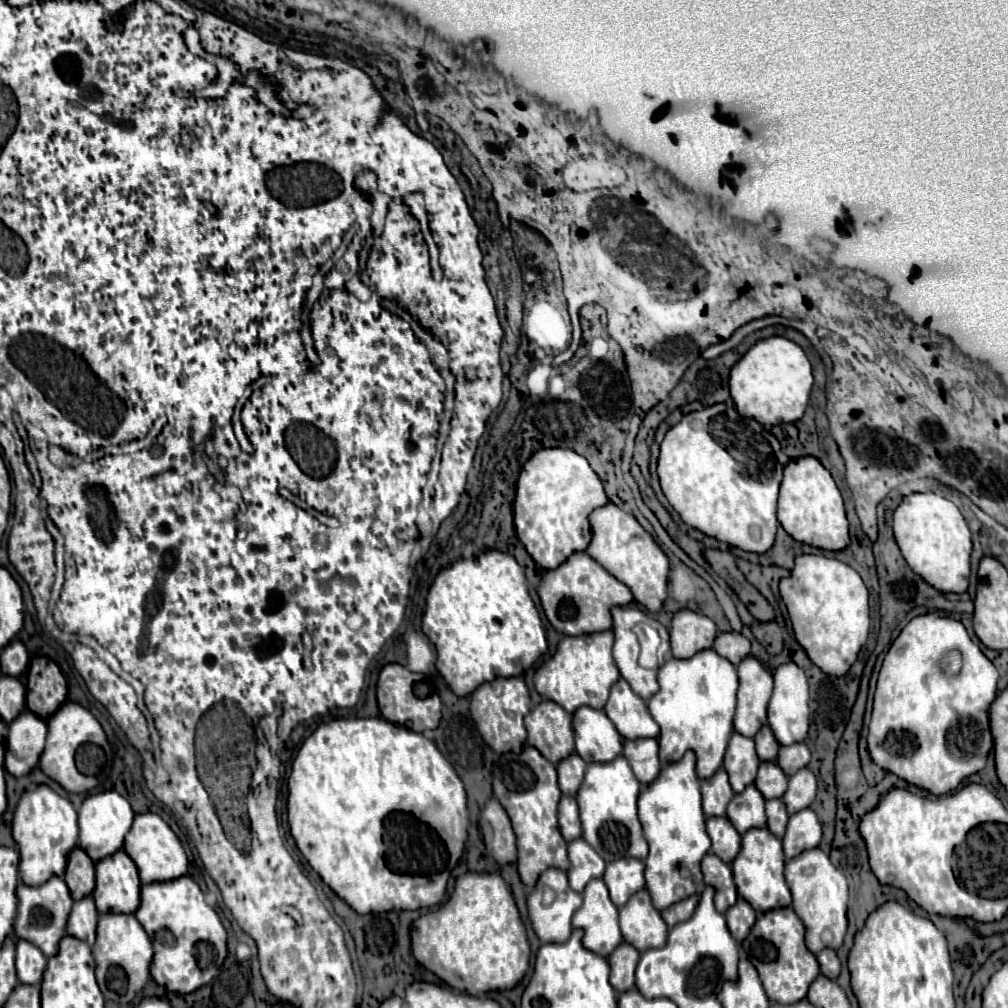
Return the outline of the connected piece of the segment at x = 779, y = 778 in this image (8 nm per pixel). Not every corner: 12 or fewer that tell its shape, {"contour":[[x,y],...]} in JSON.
{"contour":[[761,762],[755,786],[763,798],[781,798],[787,776],[775,762]]}

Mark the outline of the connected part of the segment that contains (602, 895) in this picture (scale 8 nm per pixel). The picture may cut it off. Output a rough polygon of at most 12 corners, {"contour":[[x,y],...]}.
{"contour":[[591,880],[571,918],[585,948],[607,958],[623,940],[617,908]]}

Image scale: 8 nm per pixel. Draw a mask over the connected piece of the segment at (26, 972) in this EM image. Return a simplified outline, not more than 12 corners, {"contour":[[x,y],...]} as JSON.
{"contour":[[17,942],[17,978],[39,984],[47,968],[43,952]]}

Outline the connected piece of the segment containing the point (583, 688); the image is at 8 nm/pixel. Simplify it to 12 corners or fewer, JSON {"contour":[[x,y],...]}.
{"contour":[[611,630],[561,638],[533,676],[571,714],[601,710],[619,670]]}

